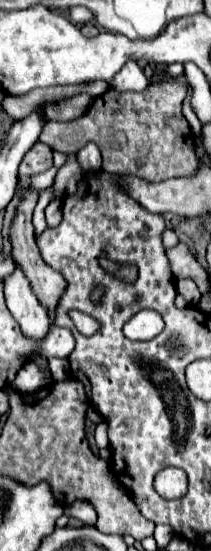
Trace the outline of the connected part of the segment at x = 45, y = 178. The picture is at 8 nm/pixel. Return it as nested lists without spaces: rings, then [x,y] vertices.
[[[49,168],[49,170],[45,170],[45,172],[37,174],[37,176],[33,176],[33,178],[31,178],[33,188],[37,188],[37,190],[49,188],[49,186],[53,184],[53,180],[55,180],[55,174],[57,174],[57,168]]]

